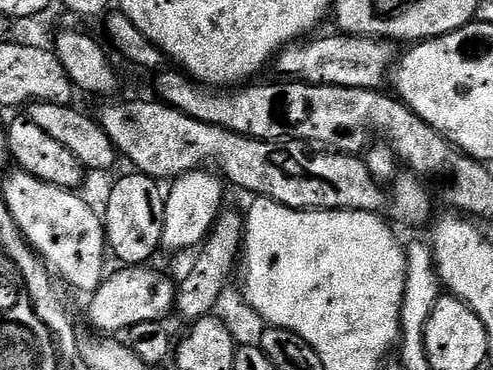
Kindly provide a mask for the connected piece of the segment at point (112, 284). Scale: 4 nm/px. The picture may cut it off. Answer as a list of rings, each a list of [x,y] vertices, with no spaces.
[[[121,268],[118,274],[110,273],[101,286],[93,291],[89,302],[89,322],[94,331],[105,336],[127,332],[135,324],[160,322],[168,319],[177,301],[177,286],[165,274],[149,268]]]

